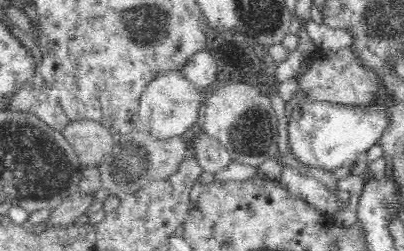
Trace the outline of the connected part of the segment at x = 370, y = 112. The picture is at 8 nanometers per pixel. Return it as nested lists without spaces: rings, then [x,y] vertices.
[[[307,98],[294,107],[287,124],[286,152],[292,152],[308,168],[332,172],[340,166],[353,166],[357,158],[363,158],[377,144],[382,128],[386,128],[386,113],[382,107],[351,107]]]

